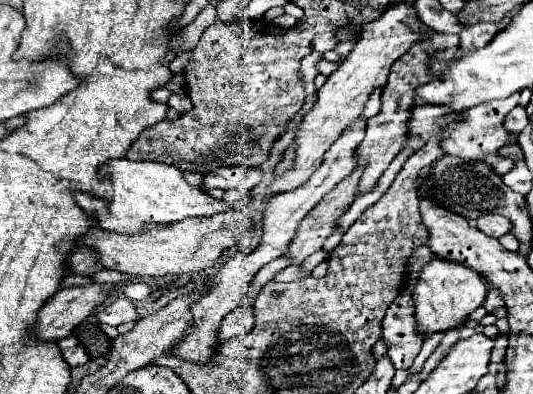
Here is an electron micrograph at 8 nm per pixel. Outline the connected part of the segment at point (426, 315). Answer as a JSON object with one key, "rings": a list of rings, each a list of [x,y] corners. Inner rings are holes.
{"rings":[[[433,256],[433,260],[421,268],[419,280],[411,294],[419,322],[417,330],[421,334],[429,334],[437,330],[457,328],[477,306],[483,304],[485,294],[487,286],[475,270],[463,268],[463,264],[455,264],[453,260],[439,260],[439,256]]]}

